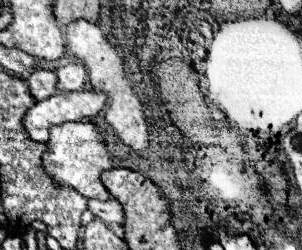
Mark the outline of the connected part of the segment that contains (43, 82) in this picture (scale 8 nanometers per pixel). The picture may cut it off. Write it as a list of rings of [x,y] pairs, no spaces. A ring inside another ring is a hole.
[[[37,70],[37,72],[33,72],[27,78],[27,84],[31,88],[31,94],[37,100],[45,100],[45,98],[51,98],[53,94],[59,94],[57,76],[55,76],[55,72],[49,72],[49,70]]]

